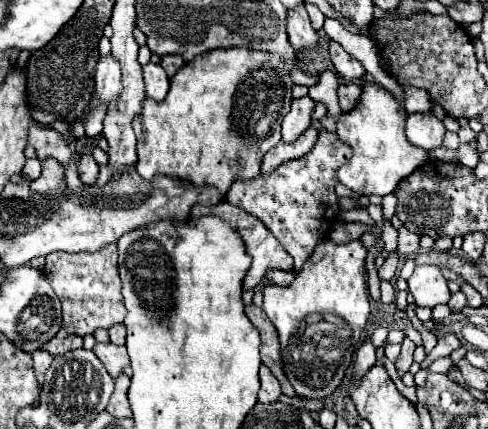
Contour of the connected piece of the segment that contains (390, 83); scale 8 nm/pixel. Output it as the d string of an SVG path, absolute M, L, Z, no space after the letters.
M328 17L324 21L324 31L330 39L338 41L354 59L358 59L380 87L386 87L390 93L394 93L394 99L398 99L400 105L404 105L404 89L382 69L382 63L378 57L378 47L370 37L354 35L350 31L342 29L340 21L332 19L332 17Z

